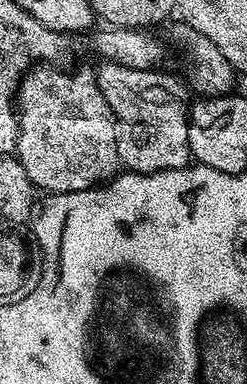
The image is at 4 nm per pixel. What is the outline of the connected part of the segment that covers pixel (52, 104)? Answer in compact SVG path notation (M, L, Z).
M38 64L26 71L26 75L18 83L16 95L16 109L18 111L18 144L16 147L16 157L24 164L24 170L28 172L28 180L39 191L47 190L47 195L59 196L71 194L77 190L92 190L96 186L103 185L110 181L119 173L120 163L118 160L118 132L119 127L114 121L112 108L108 108L108 100L104 100L104 92L100 92L98 87L98 76L93 69L78 70L75 74L69 74L66 70L58 70L54 64Z

